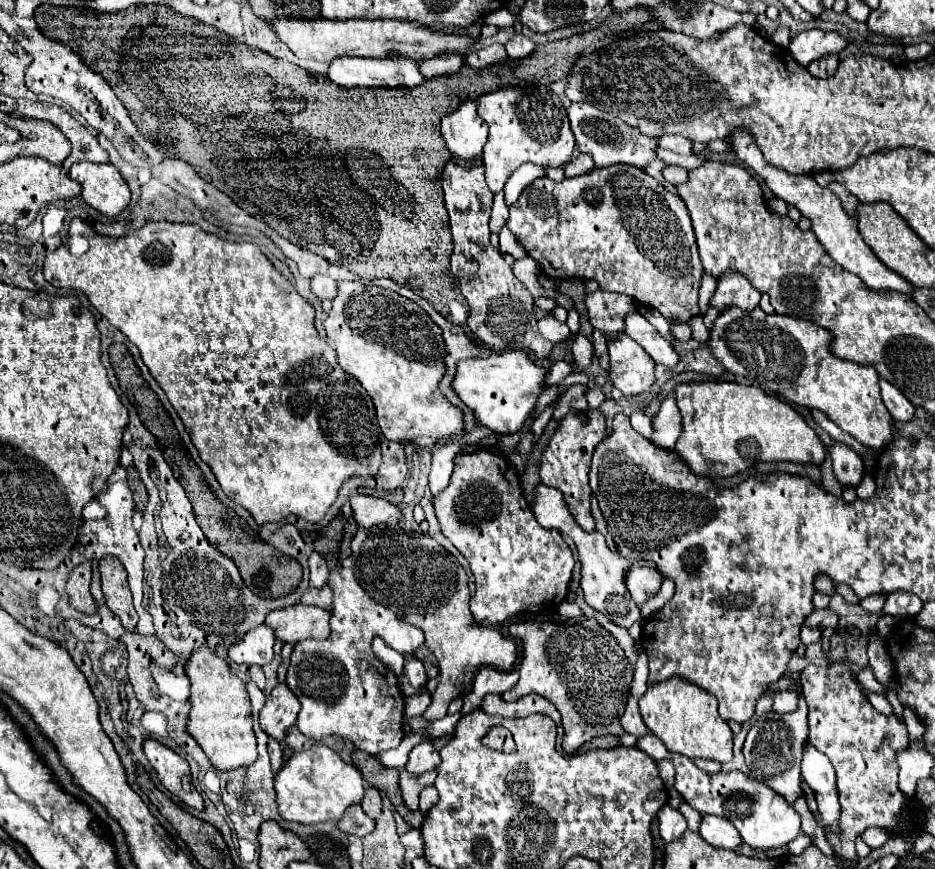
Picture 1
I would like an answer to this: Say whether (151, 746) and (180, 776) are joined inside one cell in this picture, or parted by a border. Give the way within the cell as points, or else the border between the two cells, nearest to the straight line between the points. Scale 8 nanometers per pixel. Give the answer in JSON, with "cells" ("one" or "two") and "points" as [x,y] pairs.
{"cells":"one","points":[[172,761]]}

